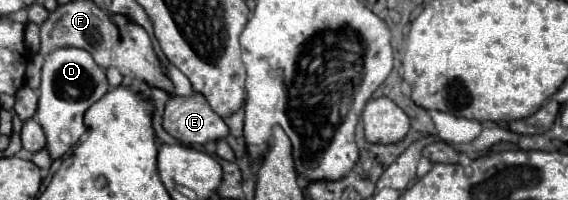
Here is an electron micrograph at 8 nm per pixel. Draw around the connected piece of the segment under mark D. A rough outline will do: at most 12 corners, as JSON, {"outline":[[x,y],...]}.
{"outline":[[87,51],[43,63],[33,119],[53,161],[87,133],[83,115],[107,91]]}

